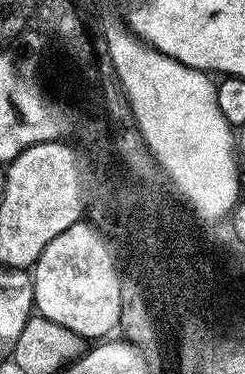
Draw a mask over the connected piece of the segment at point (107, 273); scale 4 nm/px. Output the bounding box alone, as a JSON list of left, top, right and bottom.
[31,222,119,338]

